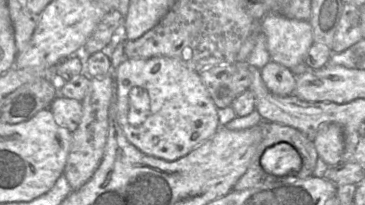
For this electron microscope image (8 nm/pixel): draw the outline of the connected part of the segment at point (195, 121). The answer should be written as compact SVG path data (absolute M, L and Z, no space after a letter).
M170 57L126 58L112 73L116 117L127 140L142 153L166 161L177 160L212 138L221 127L218 108L200 74Z

